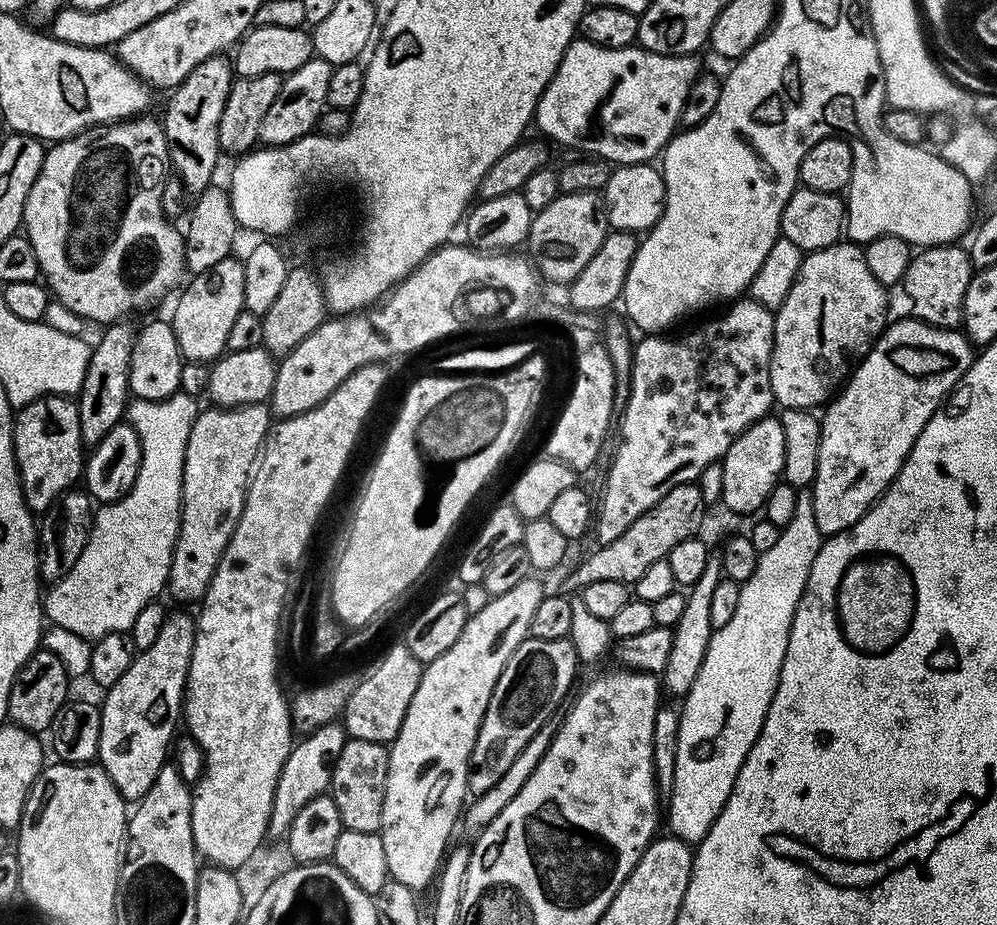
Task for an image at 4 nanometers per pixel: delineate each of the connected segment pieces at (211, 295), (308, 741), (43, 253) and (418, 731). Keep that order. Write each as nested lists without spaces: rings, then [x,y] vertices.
[[[236,258],[218,262],[218,266],[210,266],[210,270],[195,273],[187,281],[186,287],[179,293],[180,301],[177,302],[172,316],[170,315],[180,354],[185,360],[215,362],[224,355],[230,326],[234,326],[234,318],[238,318],[238,314],[245,307],[245,283],[243,263]]]
[[[339,723],[322,726],[312,735],[305,735],[299,742],[293,743],[292,753],[282,766],[282,774],[278,778],[278,786],[274,790],[274,806],[270,814],[270,832],[274,837],[283,837],[298,810],[306,806],[315,796],[323,796],[330,788],[330,766],[338,758],[342,750],[346,733]]]
[[[152,114],[122,120],[115,124],[97,124],[95,128],[87,128],[85,132],[80,132],[68,140],[53,143],[45,151],[42,170],[38,178],[34,178],[34,186],[30,186],[30,194],[26,198],[22,232],[28,237],[30,246],[34,246],[34,255],[38,257],[43,283],[50,289],[51,295],[60,301],[62,306],[68,307],[74,314],[82,317],[85,322],[92,323],[93,320],[94,323],[100,324],[99,326],[107,326],[123,321],[131,312],[158,303],[167,292],[175,293],[185,283],[184,238],[181,229],[179,227],[176,229],[172,225],[175,223],[165,216],[162,210],[162,190],[169,175],[168,139],[164,133],[163,123],[157,117],[155,120]]]
[[[539,579],[518,582],[517,588],[505,596],[495,597],[494,602],[482,606],[478,614],[469,616],[462,634],[458,634],[458,642],[454,642],[446,654],[424,665],[418,690],[414,690],[414,698],[410,698],[410,710],[406,710],[406,718],[402,718],[402,730],[398,730],[388,750],[390,770],[386,774],[386,798],[382,802],[382,826],[379,830],[382,846],[386,850],[388,875],[406,887],[420,890],[437,879],[442,861],[449,851],[448,839],[458,828],[466,804],[464,796],[469,795],[468,760],[472,757],[472,747],[486,714],[486,706],[506,662],[510,662],[520,643],[529,639],[530,618],[534,618],[534,610],[538,610],[538,602],[542,602],[543,597]]]

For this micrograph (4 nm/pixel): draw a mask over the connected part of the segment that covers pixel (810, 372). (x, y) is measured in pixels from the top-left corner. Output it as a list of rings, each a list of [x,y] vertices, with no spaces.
[[[837,242],[803,257],[785,301],[774,312],[776,333],[770,358],[770,386],[772,399],[781,409],[816,410],[819,404],[827,405],[837,395],[849,375],[850,365],[863,357],[889,323],[888,292],[889,289],[870,274],[864,249],[857,243]]]

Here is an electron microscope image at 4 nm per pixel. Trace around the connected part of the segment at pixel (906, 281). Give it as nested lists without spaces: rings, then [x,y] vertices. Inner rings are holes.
[[[956,242],[921,247],[913,255],[902,281],[902,289],[912,303],[911,315],[935,328],[959,329],[964,323],[966,286],[970,286],[973,275],[967,247]]]

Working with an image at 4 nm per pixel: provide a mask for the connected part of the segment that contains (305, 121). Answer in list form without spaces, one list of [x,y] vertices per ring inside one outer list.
[[[313,58],[298,66],[298,70],[289,72],[283,77],[282,90],[278,90],[278,98],[274,98],[274,103],[262,122],[261,145],[281,148],[283,144],[289,144],[309,135],[319,125],[320,115],[328,103],[330,74],[333,67],[330,62]]]

